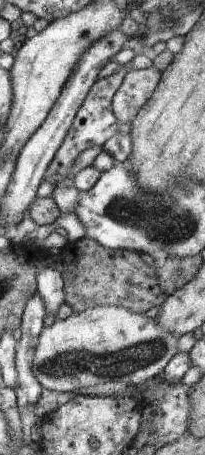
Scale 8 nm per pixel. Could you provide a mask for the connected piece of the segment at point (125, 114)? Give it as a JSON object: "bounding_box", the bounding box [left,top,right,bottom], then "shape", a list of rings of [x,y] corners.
{"bounding_box":[112,66,163,124],"shape":[[[153,66],[143,69],[127,69],[120,83],[118,94],[112,97],[112,112],[122,123],[131,124],[137,112],[149,103],[156,92],[163,72]]]}

